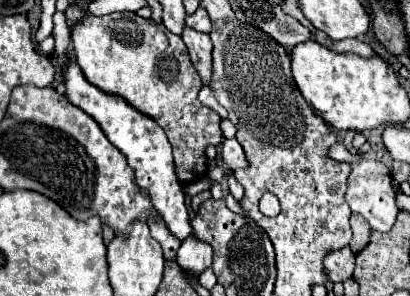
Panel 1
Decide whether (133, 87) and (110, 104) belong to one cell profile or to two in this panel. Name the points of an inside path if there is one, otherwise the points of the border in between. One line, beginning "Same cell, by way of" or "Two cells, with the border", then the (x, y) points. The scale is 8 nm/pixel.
Two cells, with the border (77, 61), (85, 78), (92, 82), (93, 86), (102, 88), (105, 92), (122, 96), (129, 104), (137, 108), (139, 112), (150, 116), (165, 132)

